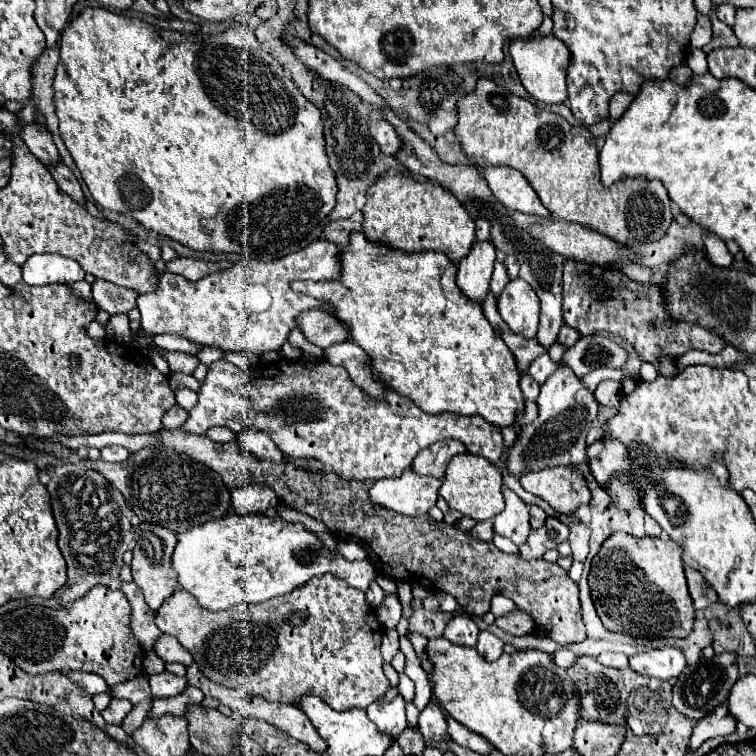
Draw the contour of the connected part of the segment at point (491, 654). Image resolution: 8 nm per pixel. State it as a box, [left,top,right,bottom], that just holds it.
[476,632,504,662]

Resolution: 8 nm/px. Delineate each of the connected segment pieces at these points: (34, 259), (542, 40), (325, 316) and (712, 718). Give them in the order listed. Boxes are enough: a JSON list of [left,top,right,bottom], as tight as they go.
[[22,254,84,286],[510,34,570,104],[296,308,348,348],[690,704,736,750]]

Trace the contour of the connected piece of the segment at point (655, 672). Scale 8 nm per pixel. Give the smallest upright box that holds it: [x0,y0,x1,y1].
[630,648,686,680]

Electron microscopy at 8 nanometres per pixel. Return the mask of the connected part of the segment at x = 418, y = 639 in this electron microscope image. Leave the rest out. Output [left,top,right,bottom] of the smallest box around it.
[408,632,428,672]

